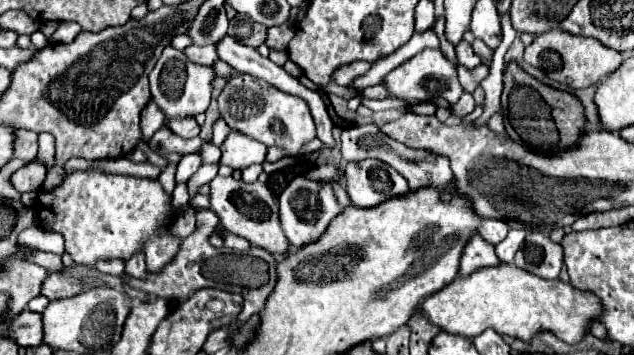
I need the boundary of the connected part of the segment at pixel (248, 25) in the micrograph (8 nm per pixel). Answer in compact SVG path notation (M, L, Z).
M236 16L232 22L230 22L230 28L228 28L228 34L244 44L244 46L252 46L252 48L258 48L260 44L264 44L266 40L266 26L260 26L260 24L254 24L252 20L246 20L246 16Z

